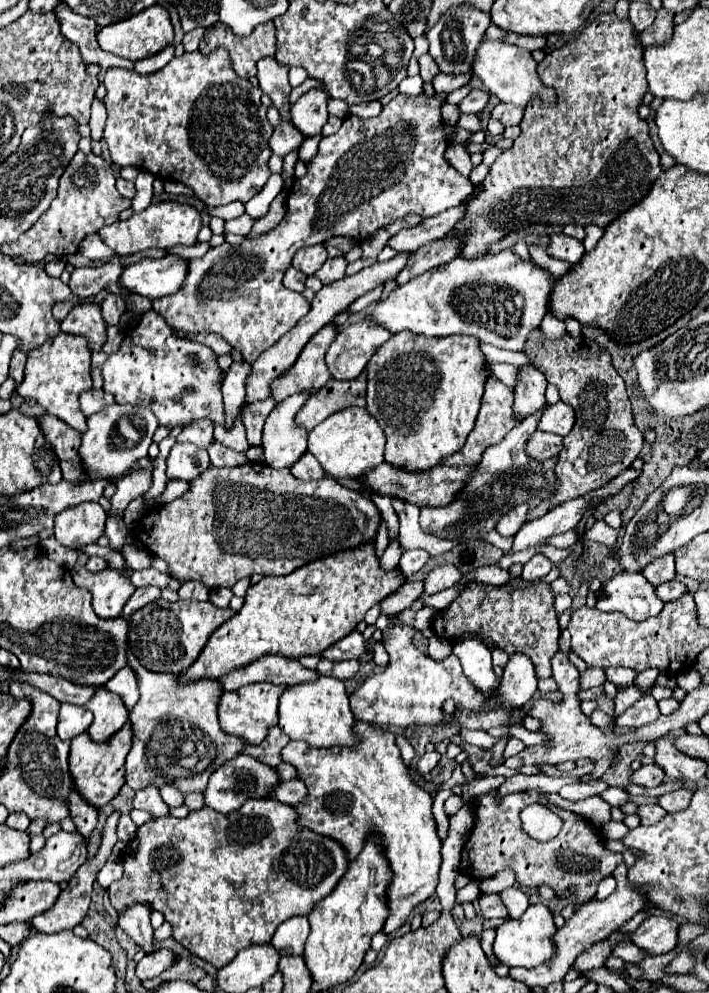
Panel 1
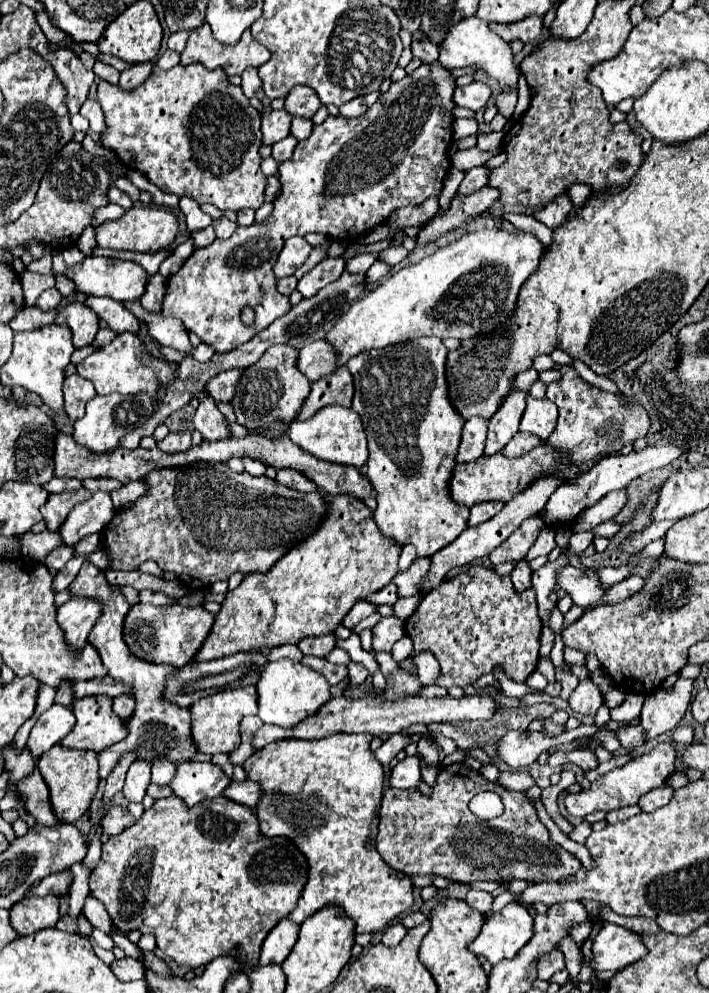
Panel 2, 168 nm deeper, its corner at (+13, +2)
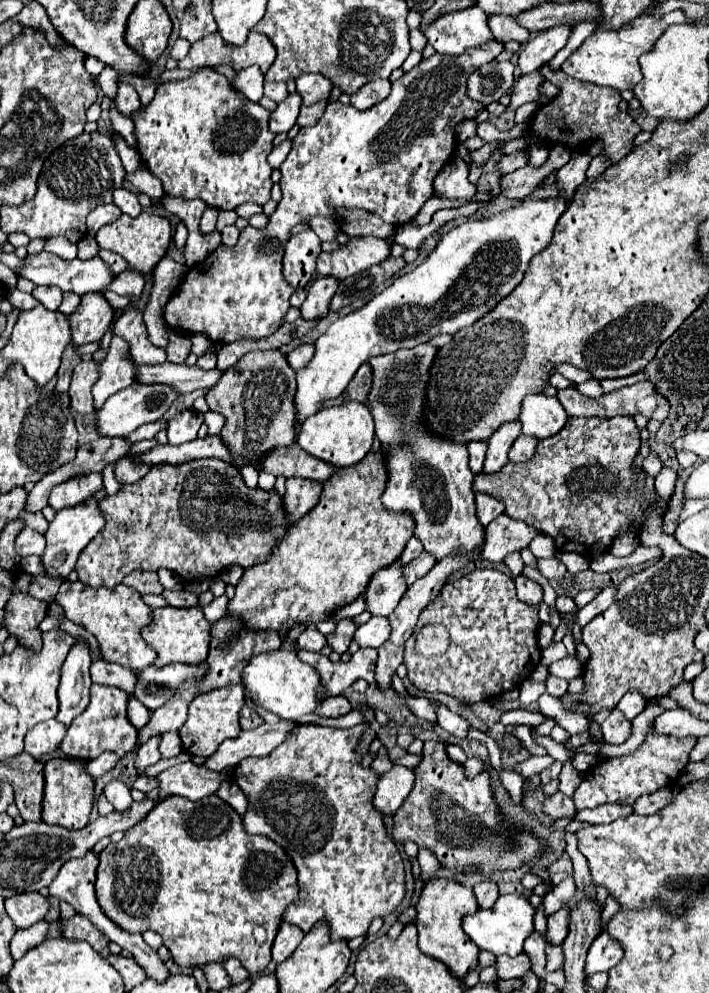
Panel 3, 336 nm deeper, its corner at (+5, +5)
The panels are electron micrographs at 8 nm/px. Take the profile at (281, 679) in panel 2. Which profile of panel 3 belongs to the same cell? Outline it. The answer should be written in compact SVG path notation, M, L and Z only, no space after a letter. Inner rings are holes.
M275 650L275 652L265 652L261 656L255 656L245 666L243 678L245 678L245 684L249 688L251 700L259 708L273 712L279 718L299 722L303 716L313 714L315 708L325 700L325 696L319 696L319 688L321 688L319 672L313 666L301 662L295 652Z

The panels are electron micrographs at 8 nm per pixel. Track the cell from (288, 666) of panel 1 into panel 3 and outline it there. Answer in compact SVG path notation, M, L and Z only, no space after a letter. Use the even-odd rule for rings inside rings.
M201 662L197 666L187 664L169 664L163 668L149 666L137 676L133 696L141 700L149 710L157 710L165 702L169 702L169 698L175 696L175 690L181 690L183 684L203 682L207 672L209 672L207 662Z

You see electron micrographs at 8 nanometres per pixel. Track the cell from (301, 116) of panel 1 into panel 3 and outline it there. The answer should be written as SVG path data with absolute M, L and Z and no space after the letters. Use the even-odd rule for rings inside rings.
M303 74L301 78L297 78L297 92L303 98L305 106L317 104L319 100L327 100L331 94L331 82L325 80L325 76L317 76L317 74Z

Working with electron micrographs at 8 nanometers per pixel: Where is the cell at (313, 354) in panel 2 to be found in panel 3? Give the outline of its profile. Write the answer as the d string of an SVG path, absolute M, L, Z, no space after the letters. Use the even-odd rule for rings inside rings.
M301 344L301 346L297 346L295 350L291 350L287 354L287 362L293 370L301 370L309 364L309 360L313 358L313 352L315 352L313 344Z

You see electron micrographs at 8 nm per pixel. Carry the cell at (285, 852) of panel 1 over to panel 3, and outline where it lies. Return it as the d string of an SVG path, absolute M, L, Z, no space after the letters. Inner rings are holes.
M213 794L213 796L207 796L197 802L185 800L183 796L167 796L167 798L159 800L155 804L155 808L139 824L135 824L133 828L129 828L125 832L121 842L109 844L99 854L95 892L97 892L97 900L99 900L101 908L105 910L105 914L123 930L127 930L127 932L145 932L145 930L157 932L163 938L163 944L169 948L173 960L179 966L201 966L201 964L209 964L209 962L219 962L227 956L235 956L241 960L241 964L251 974L255 974L255 972L263 972L267 968L267 964L271 962L273 938L283 920L283 912L287 910L289 904L293 904L297 900L299 886L297 886L297 868L291 862L291 858L287 856L287 852L267 836L247 836L247 832L243 828L243 818L227 802L223 802L219 796Z

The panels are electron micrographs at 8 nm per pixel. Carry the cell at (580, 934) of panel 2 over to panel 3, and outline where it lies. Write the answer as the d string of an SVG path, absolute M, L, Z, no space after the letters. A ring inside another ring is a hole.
M561 908L557 916L549 916L547 920L547 938L553 944L561 944L569 932L569 908Z

